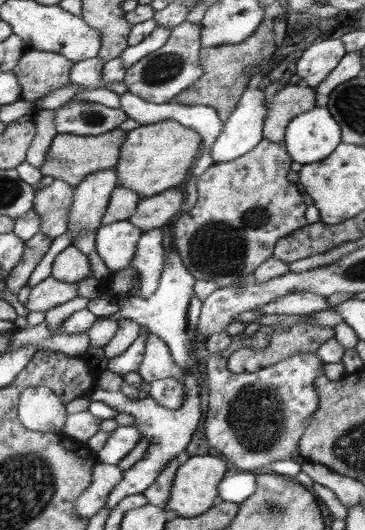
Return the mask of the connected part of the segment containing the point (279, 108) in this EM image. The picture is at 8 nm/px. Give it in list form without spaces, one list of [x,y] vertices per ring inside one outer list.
[[[288,85],[272,98],[267,99],[269,115],[265,120],[263,137],[271,141],[283,141],[287,126],[293,118],[315,108],[316,88]]]

